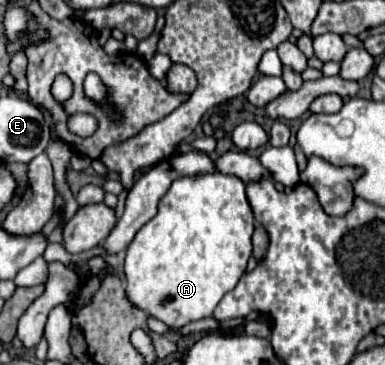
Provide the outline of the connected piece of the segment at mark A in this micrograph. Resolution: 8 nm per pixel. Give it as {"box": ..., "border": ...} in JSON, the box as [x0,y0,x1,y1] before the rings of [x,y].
{"box":[126,171,254,327],"border":[[[220,171],[200,177],[182,177],[170,185],[168,193],[160,199],[156,217],[136,233],[126,249],[126,297],[134,307],[170,327],[212,317],[220,299],[236,287],[252,255],[250,237],[254,233],[254,217],[244,189],[246,185],[238,177],[222,175]]]}

